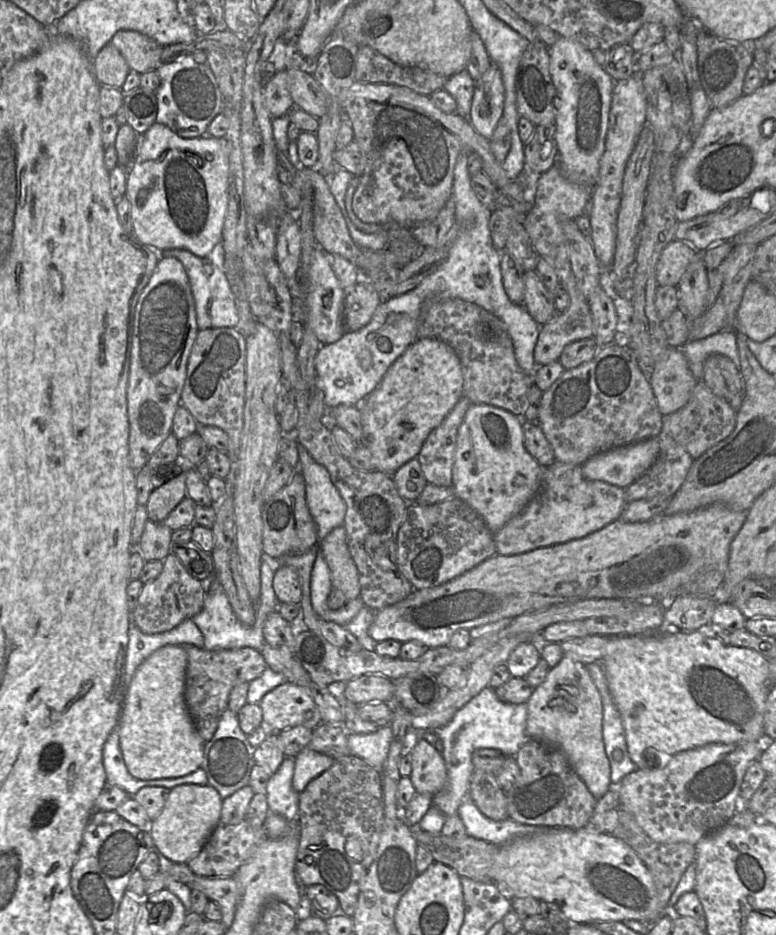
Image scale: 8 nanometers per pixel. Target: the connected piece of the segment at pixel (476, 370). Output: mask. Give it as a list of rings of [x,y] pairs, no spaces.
[[[433,297],[422,303],[417,329],[418,339],[436,338],[455,351],[463,372],[463,398],[471,403],[499,407],[522,417],[534,377],[519,367],[507,327],[498,317],[459,298]]]

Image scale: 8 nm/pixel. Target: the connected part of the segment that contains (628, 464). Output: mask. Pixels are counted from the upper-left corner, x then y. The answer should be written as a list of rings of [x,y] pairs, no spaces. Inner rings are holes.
[[[653,437],[600,453],[581,465],[588,480],[599,480],[626,488],[642,476],[659,453],[659,440]]]

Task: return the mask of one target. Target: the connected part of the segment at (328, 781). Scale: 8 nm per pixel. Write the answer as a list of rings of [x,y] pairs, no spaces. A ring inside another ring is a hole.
[[[355,755],[335,759],[329,769],[312,779],[299,793],[299,845],[295,871],[303,886],[325,886],[338,898],[340,911],[352,917],[358,903],[361,880],[375,858],[383,824],[381,773]],[[348,836],[357,836],[361,842],[363,859],[360,862],[346,853]]]

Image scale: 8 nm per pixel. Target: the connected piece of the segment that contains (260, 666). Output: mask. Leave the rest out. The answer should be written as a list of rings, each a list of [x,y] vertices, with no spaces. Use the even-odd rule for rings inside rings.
[[[196,646],[185,648],[187,652],[185,701],[199,735],[208,742],[228,708],[229,695],[233,687],[241,682],[250,683],[259,677],[268,665],[261,652],[250,647],[219,650],[207,650]]]

